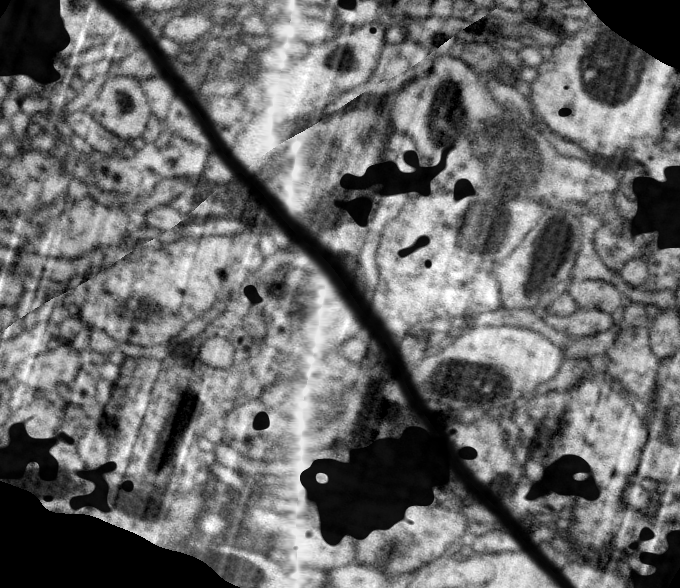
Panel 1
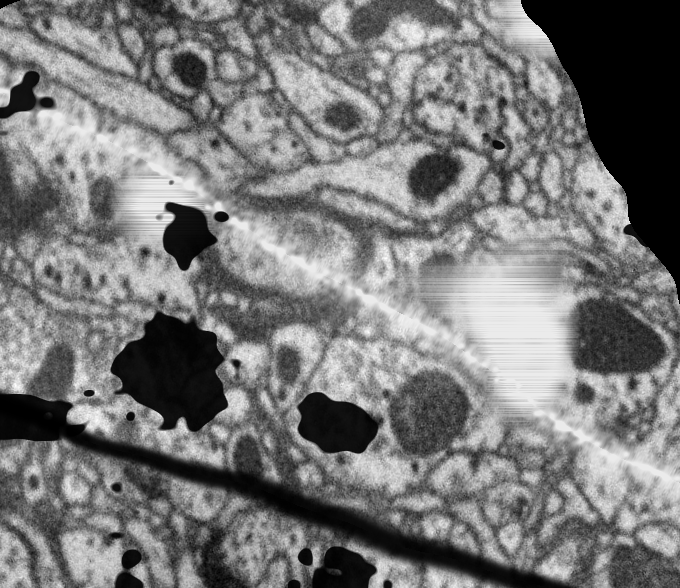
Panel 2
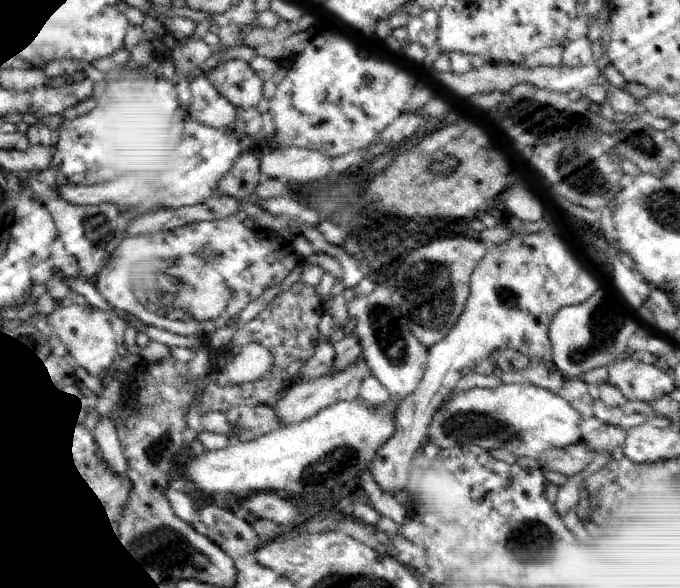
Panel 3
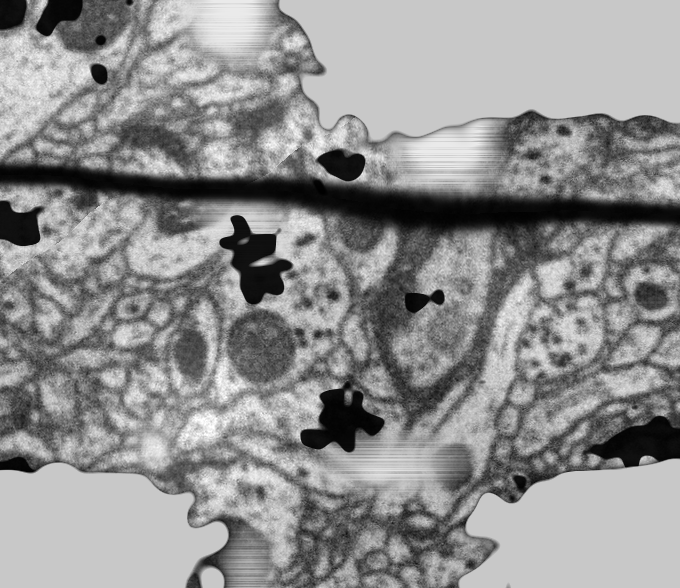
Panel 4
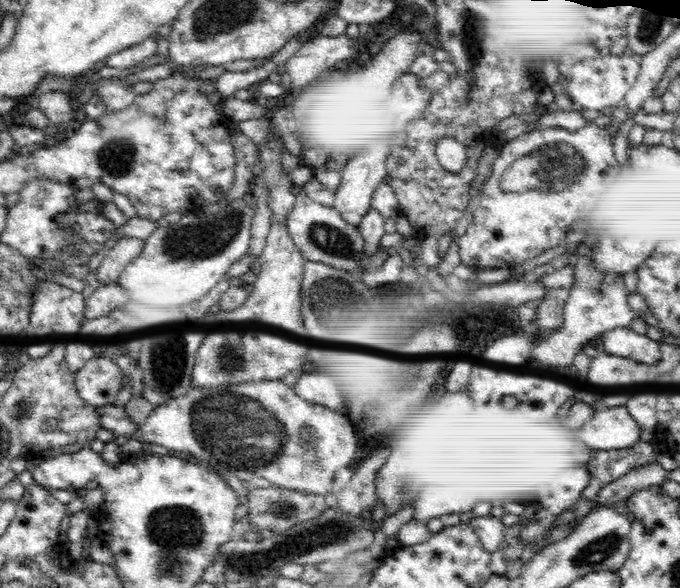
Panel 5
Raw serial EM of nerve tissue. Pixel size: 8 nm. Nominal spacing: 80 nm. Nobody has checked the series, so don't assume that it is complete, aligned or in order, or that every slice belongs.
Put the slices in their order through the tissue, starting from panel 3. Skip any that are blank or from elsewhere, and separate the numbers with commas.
3, 5, 1, 4, 2

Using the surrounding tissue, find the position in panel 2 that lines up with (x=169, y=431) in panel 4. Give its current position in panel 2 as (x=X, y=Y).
(x=534, y=463)

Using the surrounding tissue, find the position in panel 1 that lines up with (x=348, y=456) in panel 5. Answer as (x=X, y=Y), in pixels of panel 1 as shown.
(x=416, y=91)

